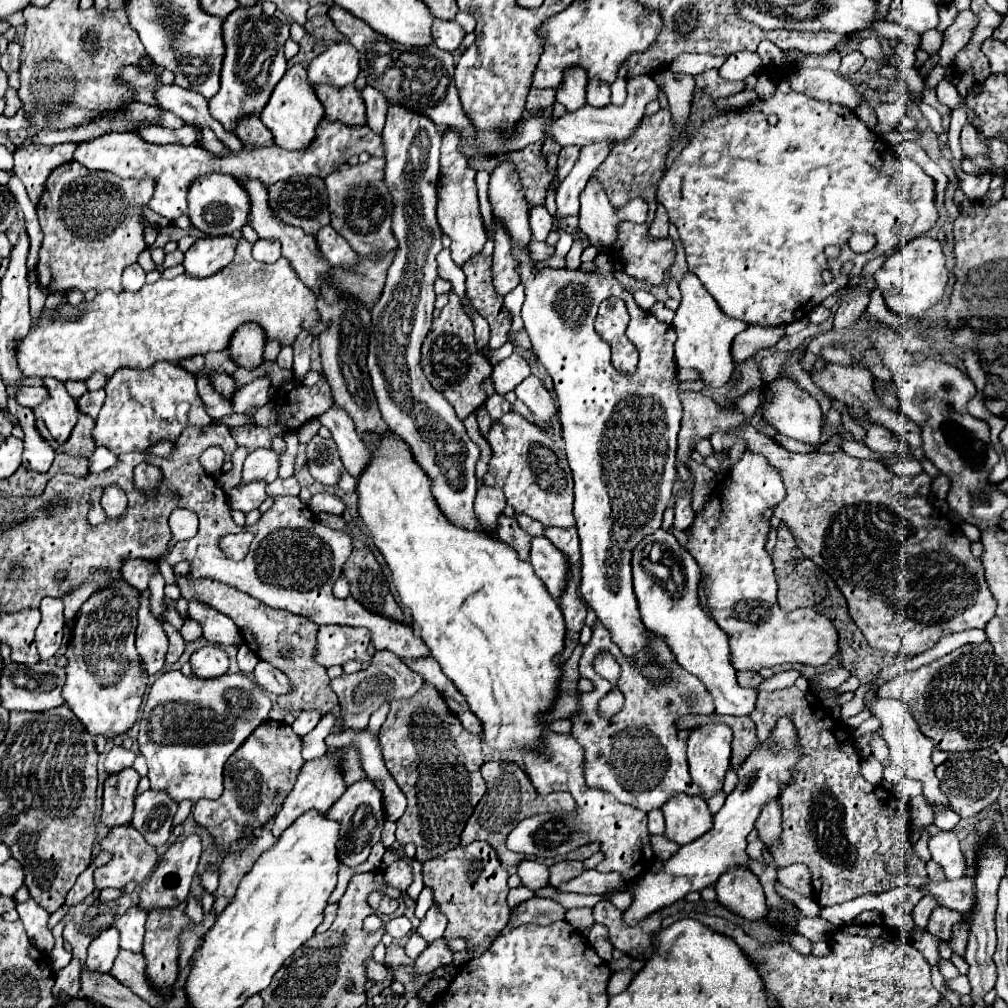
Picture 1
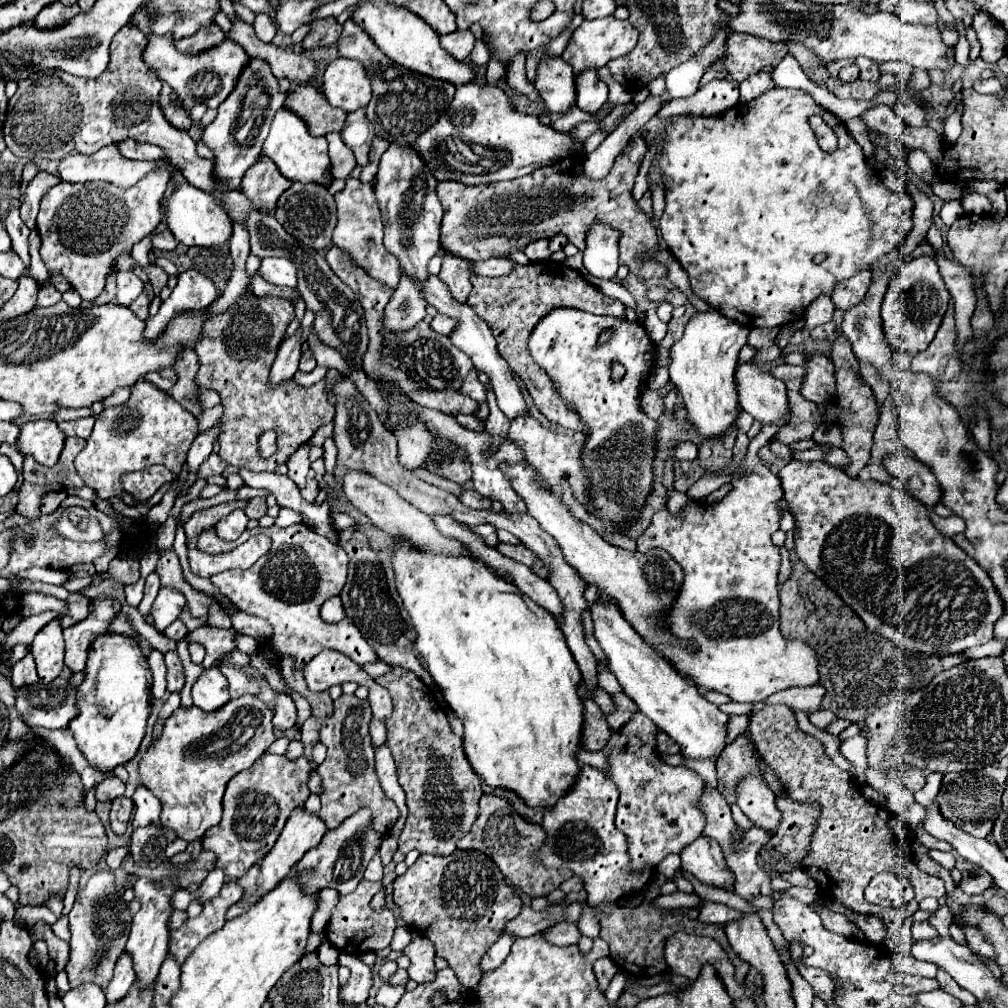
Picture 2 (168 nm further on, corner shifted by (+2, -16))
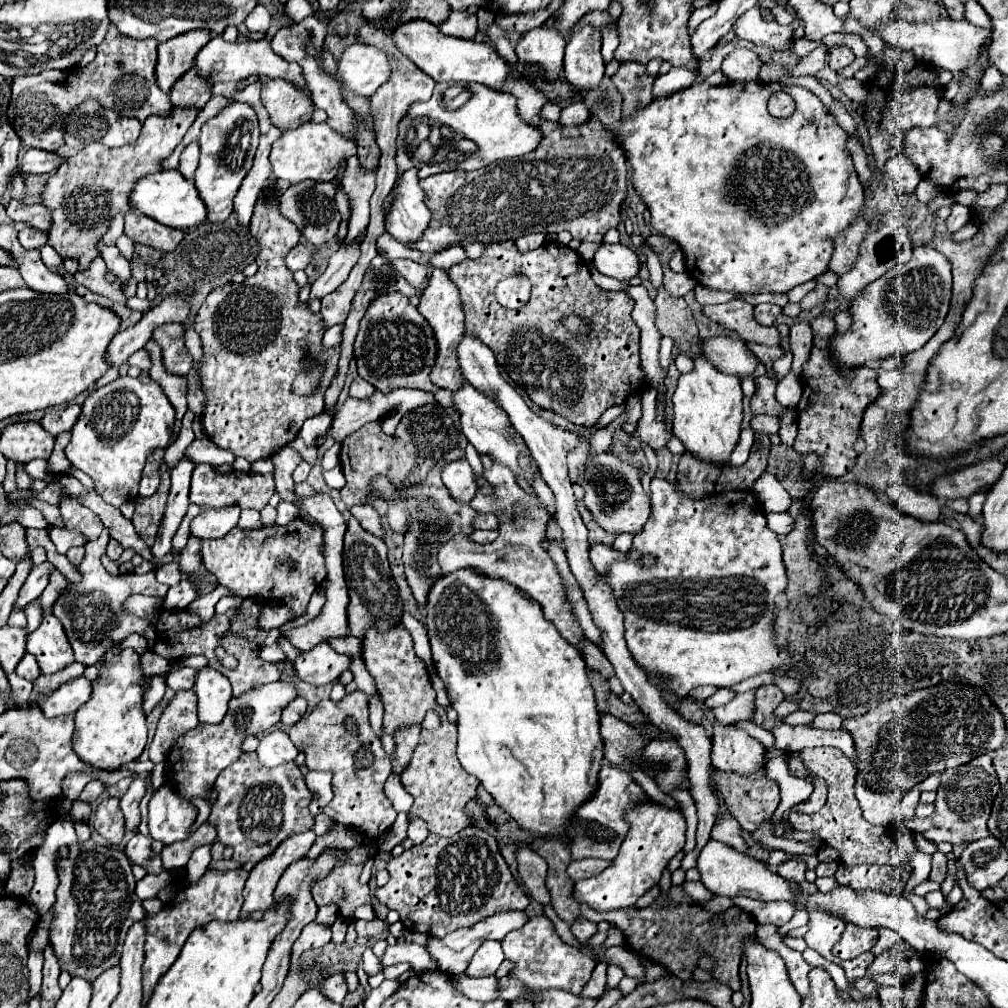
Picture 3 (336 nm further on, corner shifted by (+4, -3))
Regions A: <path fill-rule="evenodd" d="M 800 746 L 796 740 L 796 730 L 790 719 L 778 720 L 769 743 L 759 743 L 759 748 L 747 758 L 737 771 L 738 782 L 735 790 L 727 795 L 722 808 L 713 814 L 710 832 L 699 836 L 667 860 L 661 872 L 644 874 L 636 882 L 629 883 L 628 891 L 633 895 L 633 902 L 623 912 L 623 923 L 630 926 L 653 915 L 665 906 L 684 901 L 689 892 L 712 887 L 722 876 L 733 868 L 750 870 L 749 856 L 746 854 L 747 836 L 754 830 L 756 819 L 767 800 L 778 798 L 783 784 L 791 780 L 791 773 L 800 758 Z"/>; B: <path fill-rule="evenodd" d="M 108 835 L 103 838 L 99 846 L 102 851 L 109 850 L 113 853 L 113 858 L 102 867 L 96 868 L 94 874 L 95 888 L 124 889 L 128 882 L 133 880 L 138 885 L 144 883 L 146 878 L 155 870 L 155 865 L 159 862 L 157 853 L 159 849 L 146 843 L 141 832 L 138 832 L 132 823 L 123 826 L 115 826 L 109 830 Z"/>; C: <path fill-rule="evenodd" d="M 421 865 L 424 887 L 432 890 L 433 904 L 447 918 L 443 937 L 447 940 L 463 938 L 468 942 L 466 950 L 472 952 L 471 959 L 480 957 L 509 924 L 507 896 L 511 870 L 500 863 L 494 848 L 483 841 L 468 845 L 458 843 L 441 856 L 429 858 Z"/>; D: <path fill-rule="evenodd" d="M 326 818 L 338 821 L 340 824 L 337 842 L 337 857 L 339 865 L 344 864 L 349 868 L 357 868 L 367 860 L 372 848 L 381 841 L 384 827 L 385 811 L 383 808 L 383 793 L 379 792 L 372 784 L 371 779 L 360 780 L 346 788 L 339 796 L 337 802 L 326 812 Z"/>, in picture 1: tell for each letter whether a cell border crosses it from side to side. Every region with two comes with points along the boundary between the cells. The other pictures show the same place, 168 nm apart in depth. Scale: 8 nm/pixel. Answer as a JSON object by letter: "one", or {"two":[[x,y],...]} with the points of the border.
{"A":"one","B":"one","C":"one","D":"one"}

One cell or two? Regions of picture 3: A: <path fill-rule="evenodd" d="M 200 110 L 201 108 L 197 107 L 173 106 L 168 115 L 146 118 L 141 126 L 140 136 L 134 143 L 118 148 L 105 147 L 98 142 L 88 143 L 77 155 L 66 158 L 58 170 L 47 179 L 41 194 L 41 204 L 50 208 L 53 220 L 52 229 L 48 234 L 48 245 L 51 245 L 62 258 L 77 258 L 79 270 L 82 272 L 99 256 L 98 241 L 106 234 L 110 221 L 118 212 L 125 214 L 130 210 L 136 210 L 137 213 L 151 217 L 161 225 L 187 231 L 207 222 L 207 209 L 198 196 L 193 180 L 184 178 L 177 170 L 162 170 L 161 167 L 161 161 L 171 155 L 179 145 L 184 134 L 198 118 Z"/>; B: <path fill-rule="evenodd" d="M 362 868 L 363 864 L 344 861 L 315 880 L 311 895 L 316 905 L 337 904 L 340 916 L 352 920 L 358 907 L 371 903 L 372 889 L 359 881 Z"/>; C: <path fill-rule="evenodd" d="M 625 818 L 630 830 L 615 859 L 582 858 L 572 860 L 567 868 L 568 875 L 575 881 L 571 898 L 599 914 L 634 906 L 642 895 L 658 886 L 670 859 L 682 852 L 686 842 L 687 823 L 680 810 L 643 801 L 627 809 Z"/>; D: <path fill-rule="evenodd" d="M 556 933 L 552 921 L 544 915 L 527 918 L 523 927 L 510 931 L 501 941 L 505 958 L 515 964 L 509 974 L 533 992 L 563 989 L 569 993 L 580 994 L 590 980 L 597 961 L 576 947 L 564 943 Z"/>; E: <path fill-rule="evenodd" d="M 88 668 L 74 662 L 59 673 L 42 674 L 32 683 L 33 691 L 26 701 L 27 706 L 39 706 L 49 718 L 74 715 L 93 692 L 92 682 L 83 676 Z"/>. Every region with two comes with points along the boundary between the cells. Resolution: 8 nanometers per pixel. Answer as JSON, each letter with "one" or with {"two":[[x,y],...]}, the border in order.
{"A":{"two":[[161,170],[143,175],[133,185],[127,196],[131,209]]},"B":"one","C":{"two":[[613,860],[600,873],[575,882]]},"D":"one","E":{"two":[[82,676],[79,675],[61,684],[52,693],[44,697],[38,703],[39,705]]}}

